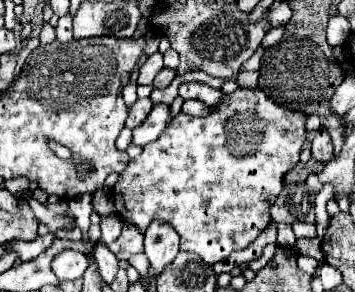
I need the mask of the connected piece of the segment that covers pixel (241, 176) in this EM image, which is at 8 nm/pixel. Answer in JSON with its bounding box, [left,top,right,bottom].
[113,88,307,264]

